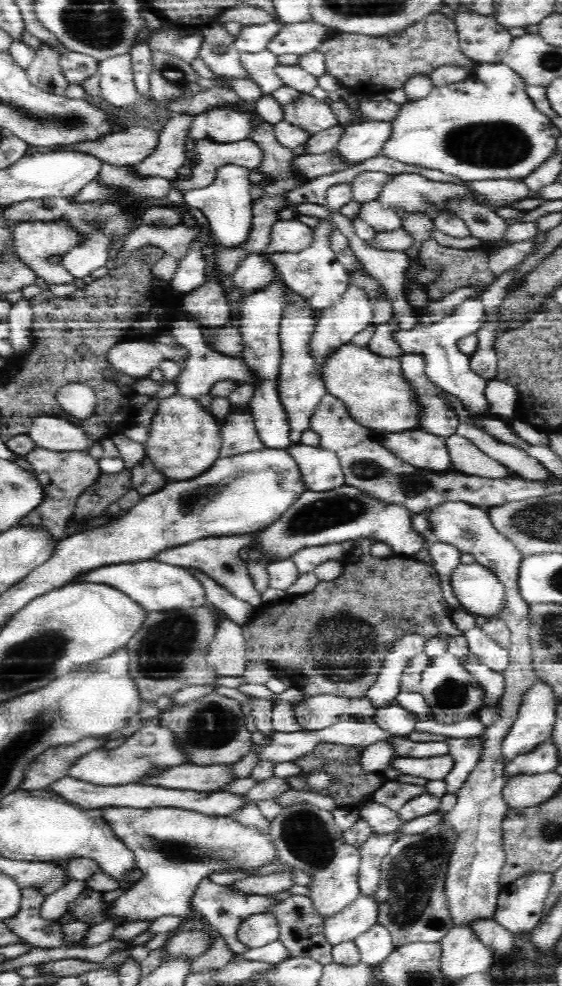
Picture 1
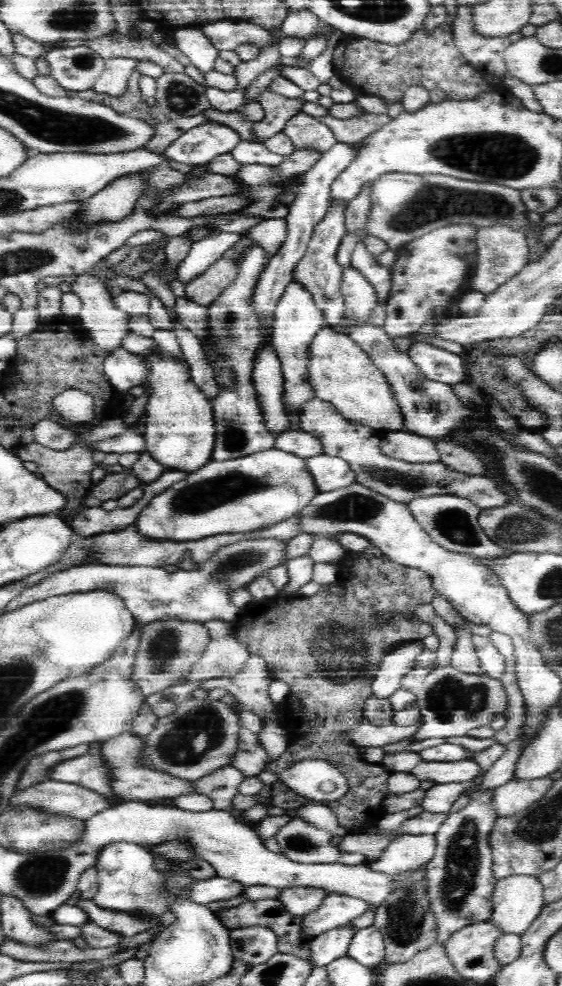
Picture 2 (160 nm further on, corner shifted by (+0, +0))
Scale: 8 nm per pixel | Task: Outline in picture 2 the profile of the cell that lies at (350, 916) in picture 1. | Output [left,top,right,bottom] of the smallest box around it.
[309,924,357,969]

